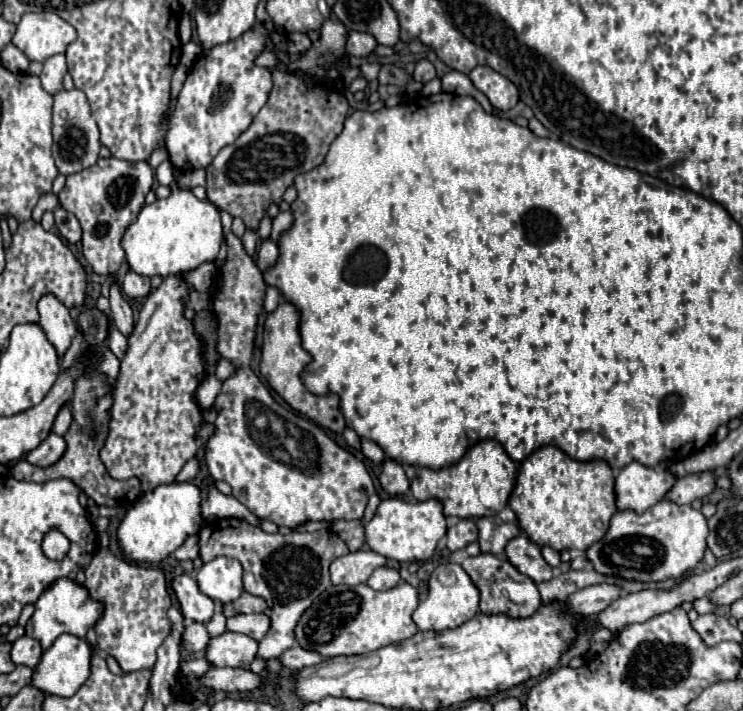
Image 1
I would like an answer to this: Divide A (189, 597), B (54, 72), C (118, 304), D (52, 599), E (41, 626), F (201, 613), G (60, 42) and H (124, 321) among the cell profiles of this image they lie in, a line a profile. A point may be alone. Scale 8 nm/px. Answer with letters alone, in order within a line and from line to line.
A F
B
C H
D E
G

